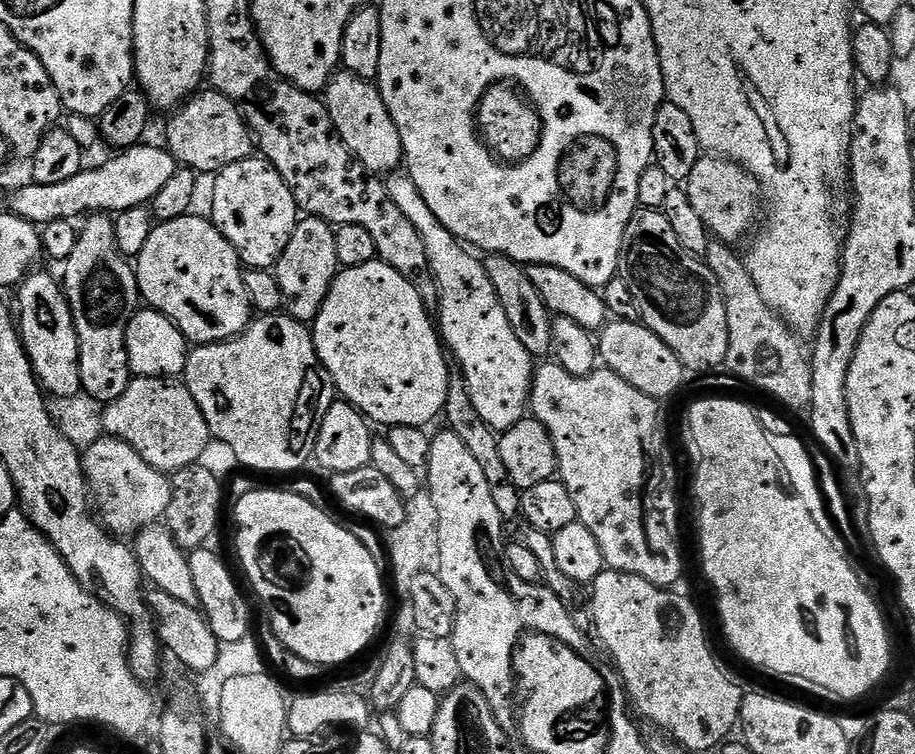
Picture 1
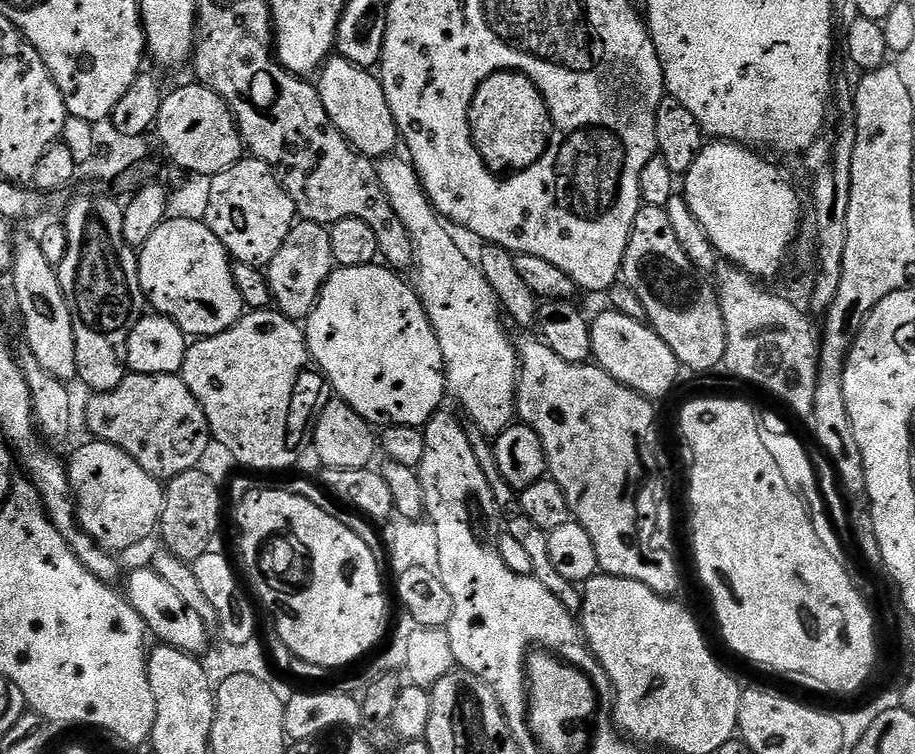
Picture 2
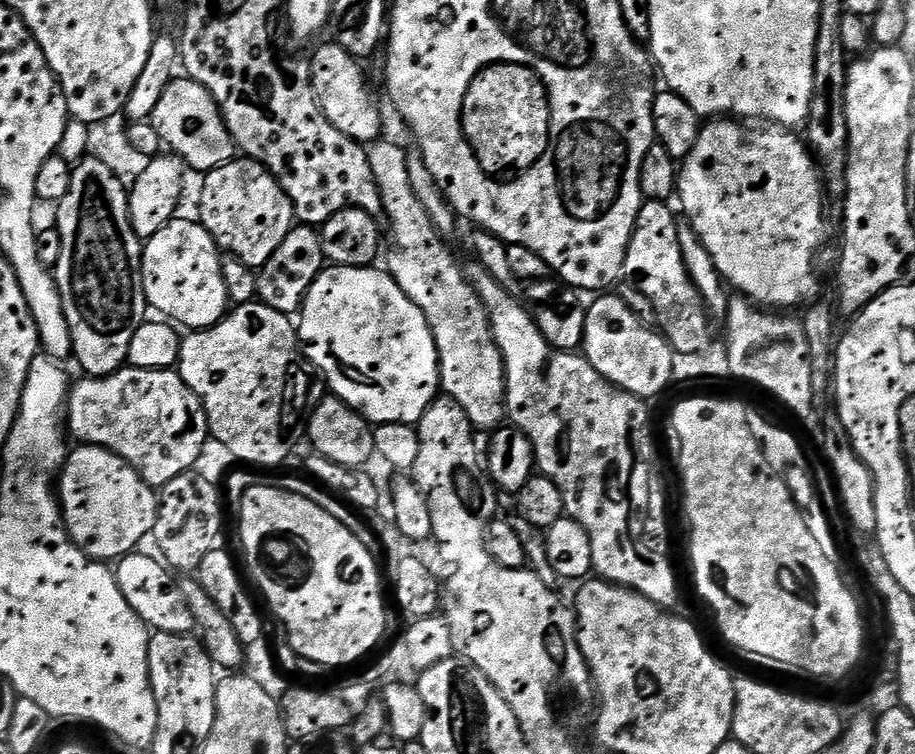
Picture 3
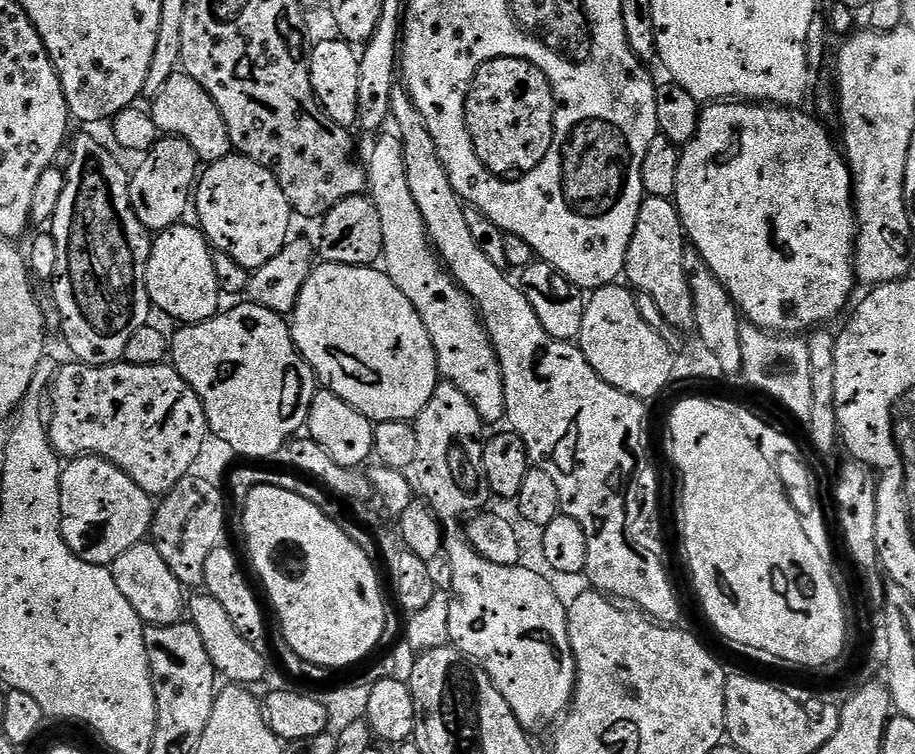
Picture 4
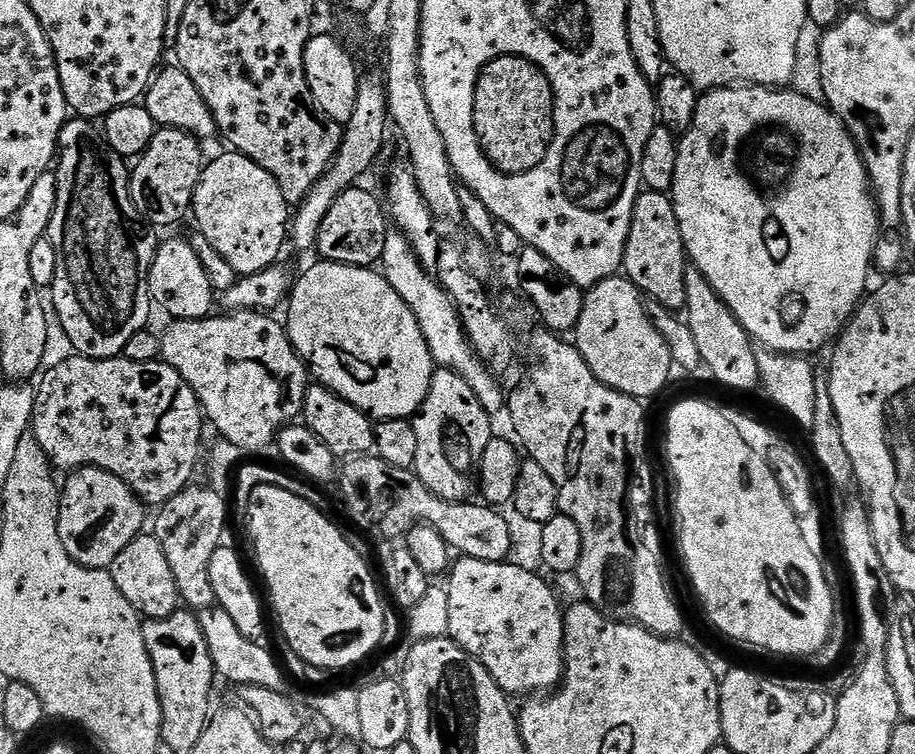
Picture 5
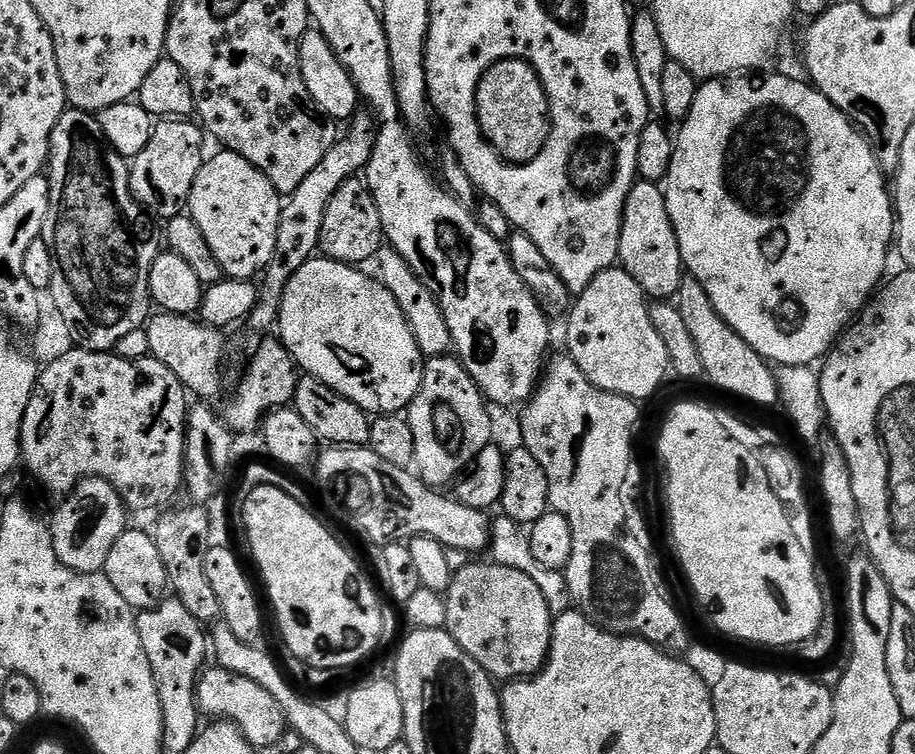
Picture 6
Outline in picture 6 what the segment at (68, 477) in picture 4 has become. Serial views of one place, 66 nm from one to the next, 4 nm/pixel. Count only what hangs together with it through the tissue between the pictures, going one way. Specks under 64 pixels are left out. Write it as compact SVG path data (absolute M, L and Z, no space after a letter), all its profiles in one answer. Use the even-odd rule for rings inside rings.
M102 478L81 480L73 492L59 501L60 509L56 517L50 520L54 550L60 561L75 572L103 572L106 558L110 558L110 550L114 542L122 538L129 527L129 509L124 506L124 499Z

